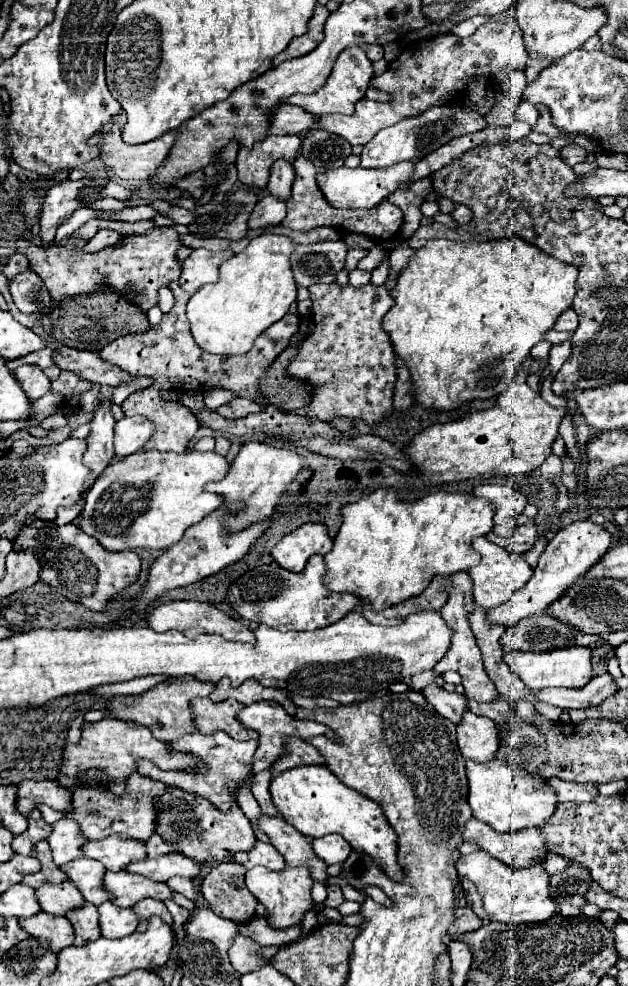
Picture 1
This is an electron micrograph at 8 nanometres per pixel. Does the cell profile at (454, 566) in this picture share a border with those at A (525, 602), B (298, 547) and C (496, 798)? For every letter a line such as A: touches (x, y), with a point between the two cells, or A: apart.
A: apart
B: touches (330, 549)
C: apart

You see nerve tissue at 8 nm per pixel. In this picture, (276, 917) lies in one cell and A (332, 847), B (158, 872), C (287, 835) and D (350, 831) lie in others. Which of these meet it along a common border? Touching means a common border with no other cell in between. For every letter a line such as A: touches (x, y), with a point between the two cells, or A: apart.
A: apart
B: apart
C: touches (306, 868)
D: apart

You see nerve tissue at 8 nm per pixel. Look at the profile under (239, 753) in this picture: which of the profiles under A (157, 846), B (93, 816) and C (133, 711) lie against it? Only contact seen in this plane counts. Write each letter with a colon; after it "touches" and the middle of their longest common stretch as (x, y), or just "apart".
A: apart
B: touches (153, 779)
C: touches (180, 736)

